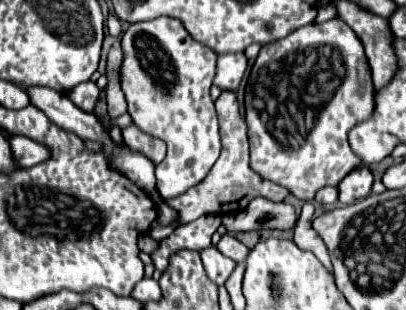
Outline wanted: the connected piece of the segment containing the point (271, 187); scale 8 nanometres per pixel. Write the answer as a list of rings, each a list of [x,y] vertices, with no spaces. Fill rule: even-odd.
[[[223,92],[217,102],[217,116],[219,116],[219,132],[221,132],[221,156],[213,164],[211,172],[195,184],[195,188],[189,188],[183,192],[183,196],[177,196],[175,200],[167,200],[165,204],[177,212],[177,222],[179,224],[189,224],[191,220],[197,220],[203,214],[229,214],[229,212],[239,212],[247,206],[249,200],[255,196],[263,196],[267,200],[277,200],[283,202],[289,196],[289,190],[261,178],[259,174],[251,172],[249,168],[249,150],[247,150],[247,122],[239,114],[239,104],[235,98],[235,92]]]

